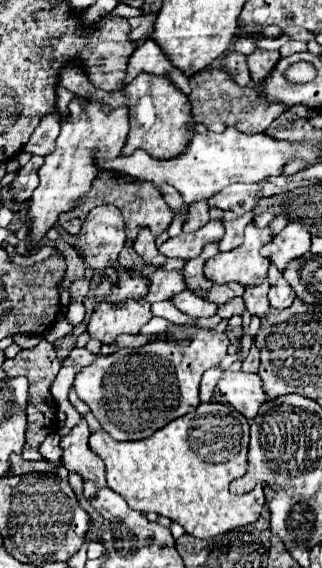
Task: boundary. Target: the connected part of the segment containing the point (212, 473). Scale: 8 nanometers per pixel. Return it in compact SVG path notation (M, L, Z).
M200 403L194 413L174 419L172 423L154 431L154 435L142 441L116 441L104 429L98 429L90 435L90 449L106 465L108 487L122 495L128 507L140 513L154 511L158 515L170 517L172 521L180 523L186 533L198 539L212 539L220 533L254 523L264 509L266 501L262 487L256 487L246 495L232 495L228 491L228 483L246 473L248 431L248 419L242 413L234 411L230 405Z

